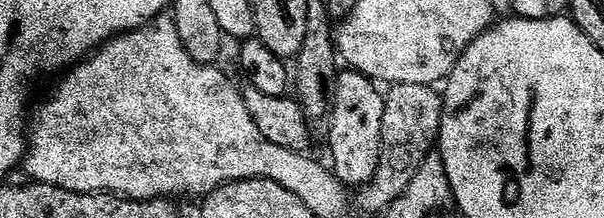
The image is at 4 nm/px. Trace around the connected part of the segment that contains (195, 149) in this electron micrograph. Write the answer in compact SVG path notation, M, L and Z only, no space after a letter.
M158 20L149 26L142 27L141 30L134 30L128 34L119 35L116 38L111 39L105 46L101 47L97 52L89 55L85 60L78 63L65 75L66 79L58 86L58 91L47 100L42 106L42 111L38 114L38 119L33 119L32 129L28 134L28 153L24 159L24 170L27 170L31 174L31 179L34 182L43 182L49 186L55 186L56 188L64 188L72 196L85 196L88 194L109 194L111 196L117 196L119 198L135 198L137 202L152 202L155 200L170 200L175 196L173 194L202 194L201 196L209 196L214 191L220 189L222 186L229 186L235 182L247 182L253 178L263 178L264 180L272 180L276 184L283 186L286 183L286 176L284 176L284 166L286 166L286 154L290 151L288 148L280 148L280 144L272 144L272 140L268 140L268 136L264 136L264 132L260 132L260 128L256 124L256 120L252 116L252 112L248 108L243 91L238 91L234 87L234 82L225 74L225 69L216 66L201 66L193 56L190 54L190 50L186 47L184 40L181 38L181 34L178 31L177 25L173 21L162 22L166 20Z

